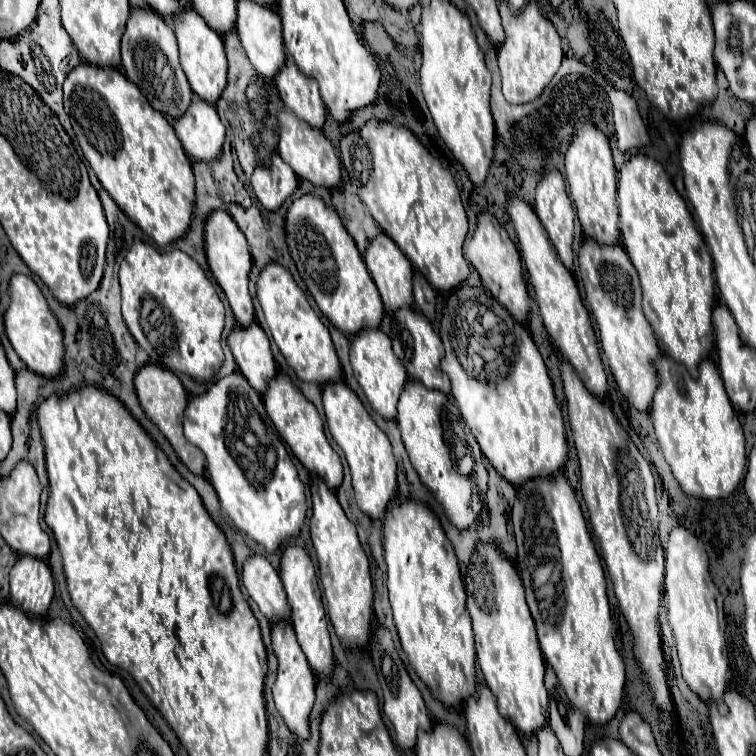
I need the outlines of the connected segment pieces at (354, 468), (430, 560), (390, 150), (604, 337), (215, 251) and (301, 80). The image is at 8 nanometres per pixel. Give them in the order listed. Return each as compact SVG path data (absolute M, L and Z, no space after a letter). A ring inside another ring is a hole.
M330 381L324 385L324 413L328 419L328 429L334 437L334 441L344 451L344 457L350 465L352 473L352 485L356 493L358 507L372 519L382 519L386 513L388 503L396 495L396 465L392 455L392 445L384 431L376 425L376 421L370 417L358 395L344 383L344 381Z
M408 499L390 505L384 517L384 559L388 567L388 593L394 613L394 623L400 635L400 643L408 661L416 669L418 677L428 685L432 695L444 705L458 707L464 699L476 693L476 653L470 615L466 613L466 591L460 575L458 559L452 543L448 541L438 517L430 507Z
M378 119L368 121L358 131L342 135L340 155L350 181L358 189L358 197L410 263L428 277L437 291L448 292L460 286L470 271L462 251L468 219L450 171L428 153L408 127ZM370 159L374 161L374 169L370 169Z
M586 239L578 253L578 265L586 289L586 301L600 329L600 341L610 371L622 395L640 411L648 411L658 379L654 377L654 359L660 355L652 325L642 311L642 287L638 273L620 243L600 245ZM636 305L636 311L632 311Z
M212 211L206 217L204 249L206 249L206 259L208 259L208 265L210 265L210 271L216 277L218 285L222 287L238 325L248 327L250 323L254 323L254 305L252 305L252 297L248 293L248 273L250 273L250 267L252 267L252 255L250 255L248 241L244 237L244 233L240 231L236 221L228 213Z
M286 61L284 69L274 77L278 93L286 107L302 117L306 123L314 125L314 129L322 129L326 121L326 107L322 103L318 81L306 77L294 61Z

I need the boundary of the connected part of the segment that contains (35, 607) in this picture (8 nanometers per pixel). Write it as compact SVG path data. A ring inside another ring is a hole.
M24 555L10 571L10 603L32 615L46 615L54 597L54 577L46 561Z

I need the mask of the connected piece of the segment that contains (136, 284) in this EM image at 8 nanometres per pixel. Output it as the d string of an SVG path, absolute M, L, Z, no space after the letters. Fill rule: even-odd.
M136 239L124 257L118 275L122 287L122 317L136 343L150 355L150 361L174 373L186 373L196 381L208 381L224 361L220 345L224 329L224 305L200 265L184 251L160 253L150 243Z

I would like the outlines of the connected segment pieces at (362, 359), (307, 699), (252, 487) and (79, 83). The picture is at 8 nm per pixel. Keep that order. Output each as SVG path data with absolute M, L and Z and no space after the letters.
M380 329L360 331L358 335L354 335L352 345L350 345L350 361L352 361L354 375L356 375L362 391L366 393L366 399L370 401L372 409L376 413L380 413L384 419L394 419L398 397L402 393L402 387L404 387L408 375L406 375L404 365L392 351L390 337L386 333L382 333Z
M282 619L282 621L276 621L272 625L272 647L274 647L274 653L278 657L278 677L276 677L276 683L274 683L274 689L272 689L276 711L282 715L282 719L290 727L290 731L294 731L298 737L306 739L306 737L310 737L308 715L310 715L312 705L314 705L316 675L310 669L300 645L294 637L294 629L292 629L290 621Z
M234 371L216 381L206 393L190 397L184 411L184 435L204 453L208 479L220 497L220 505L242 533L264 545L270 553L276 551L284 539L298 535L306 519L304 487L274 423L264 409L262 395L246 381L242 373Z
M80 63L64 81L64 109L84 157L118 207L160 247L180 239L192 221L194 175L174 127L114 67Z

